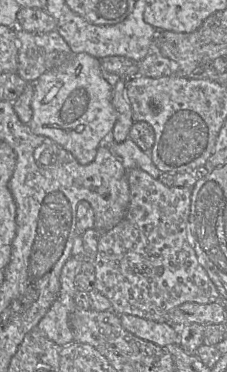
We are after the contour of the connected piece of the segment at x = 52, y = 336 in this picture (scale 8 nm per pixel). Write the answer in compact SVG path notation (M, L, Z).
M70 257L64 264L60 274L60 292L47 313L36 326L47 338L65 347L74 341L73 333L69 326L69 316L78 308L74 301L74 278L78 267L84 258Z

